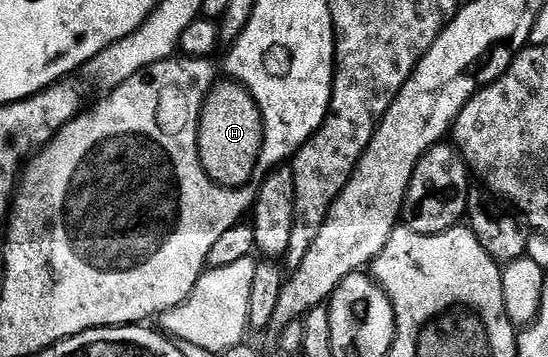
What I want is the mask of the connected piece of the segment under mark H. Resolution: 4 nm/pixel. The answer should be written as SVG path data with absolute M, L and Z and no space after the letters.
M233 80L216 83L205 98L197 131L197 150L205 174L217 186L241 189L258 169L264 142L264 122L260 106L246 87Z

